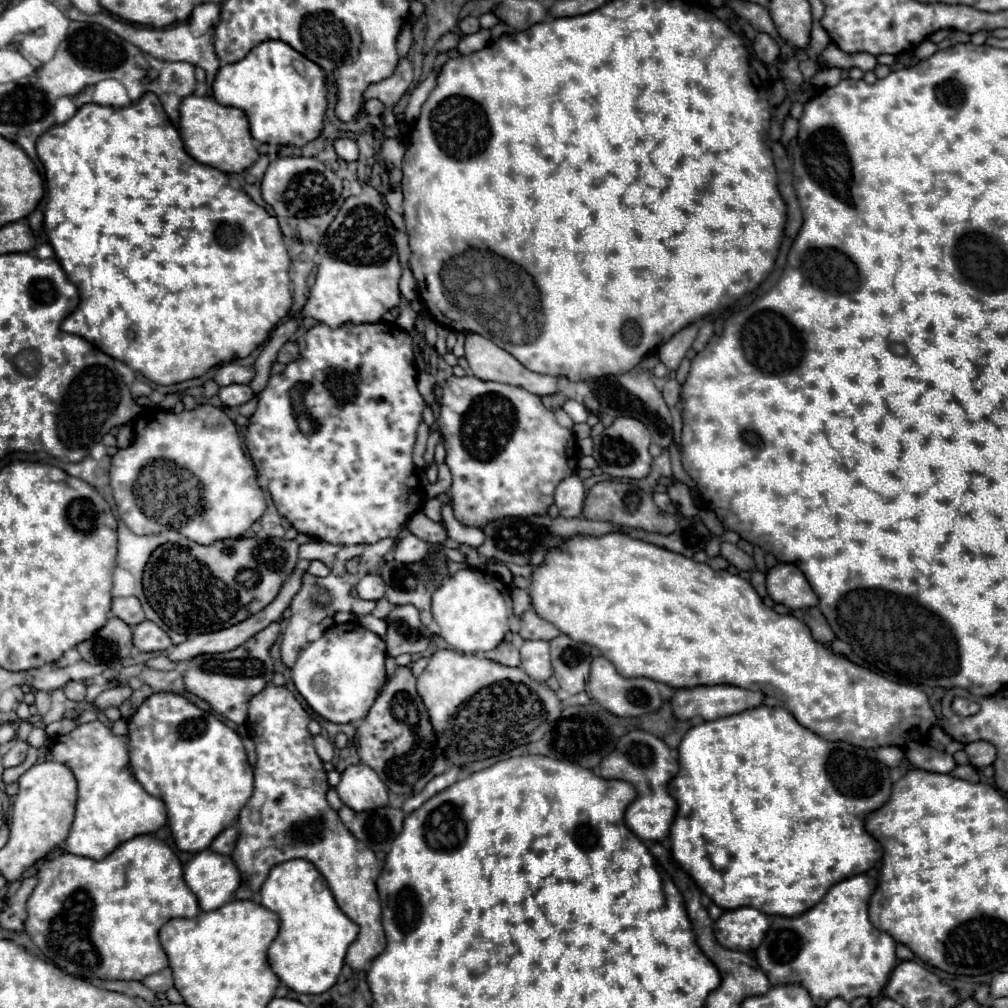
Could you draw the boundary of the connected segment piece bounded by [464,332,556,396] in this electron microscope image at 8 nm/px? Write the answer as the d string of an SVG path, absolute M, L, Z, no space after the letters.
M470 332L470 334L466 334L466 344L464 346L466 346L466 360L468 360L470 370L474 372L476 378L520 386L520 388L536 394L536 396L548 396L548 394L556 392L556 378L554 376L544 376L544 374L536 374L536 372L526 370L512 354L508 354L506 350L496 346L492 340Z

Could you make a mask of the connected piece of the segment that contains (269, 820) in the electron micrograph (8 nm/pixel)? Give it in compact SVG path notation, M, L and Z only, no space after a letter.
M270 684L250 700L246 728L256 744L258 760L254 766L254 794L238 816L240 834L232 860L254 894L260 892L260 886L276 864L294 858L312 862L328 882L340 910L360 926L360 936L348 948L346 964L352 970L362 970L386 948L380 922L380 896L376 902L376 876L380 876L382 866L374 852L344 828L338 812L328 804L326 794L330 784L322 760L314 750L308 722L308 712L284 686Z

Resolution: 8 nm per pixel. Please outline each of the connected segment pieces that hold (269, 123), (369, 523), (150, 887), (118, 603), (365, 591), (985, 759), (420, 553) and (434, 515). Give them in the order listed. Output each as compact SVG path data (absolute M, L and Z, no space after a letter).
M266 40L252 48L244 60L220 68L212 94L222 106L244 110L252 136L262 144L306 146L324 130L328 108L326 72L282 40Z
M376 322L376 324L344 324L340 328L328 328L326 324L312 326L300 340L300 356L290 362L282 376L284 380L268 380L268 386L258 394L256 412L250 418L246 432L246 448L254 464L258 464L258 474L264 476L268 484L268 492L280 512L298 532L318 538L328 544L374 544L382 538L396 538L410 514L416 512L424 496L418 496L420 480L416 478L416 470L412 464L412 448L416 442L416 430L422 422L422 410L426 408L424 398L416 388L416 366L414 366L414 348L412 336L402 330L396 322Z
M146 834L120 844L104 860L62 854L42 866L50 868L38 870L38 886L28 898L26 932L50 962L72 976L86 980L144 980L168 966L158 930L168 918L192 918L198 914L198 902L184 882L180 860L166 844Z
M114 598L112 600L112 612L116 618L124 620L130 626L136 626L140 622L144 622L144 610L140 606L138 598Z
M368 574L358 582L356 592L362 600L380 600L384 596L384 580L378 574Z
M972 742L966 744L966 754L970 758L970 764L982 770L984 766L990 766L996 760L996 748L990 742Z
M408 534L404 538L400 538L396 542L396 548L394 548L394 558L398 562L404 562L404 564L410 564L410 562L420 562L422 558L426 558L426 554L432 550L432 544L426 544L422 542L420 538L416 538L414 534Z
M438 498L426 500L426 502L424 502L424 508L422 508L422 512L424 512L430 520L436 520L436 522L440 522L440 520L442 520L440 510L442 510L442 504L440 504L440 500L438 500Z

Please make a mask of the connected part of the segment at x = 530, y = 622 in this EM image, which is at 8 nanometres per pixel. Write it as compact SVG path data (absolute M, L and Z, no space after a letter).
M534 608L526 610L520 616L520 636L522 638L538 638L538 640L552 640L560 634L560 630L556 626L552 626L550 622L546 622L544 618L540 618L536 614Z

